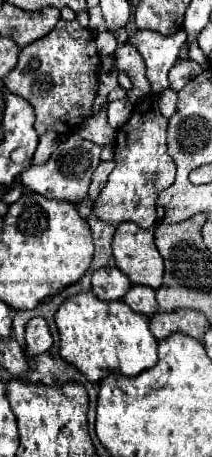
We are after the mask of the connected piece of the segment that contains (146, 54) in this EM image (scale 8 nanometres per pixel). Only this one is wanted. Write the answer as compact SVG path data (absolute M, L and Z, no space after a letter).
M137 30L129 36L129 44L137 48L141 58L147 66L147 80L151 82L151 88L155 94L169 88L167 72L177 62L179 50L185 42L187 34L179 30L173 36L161 36L153 30Z

